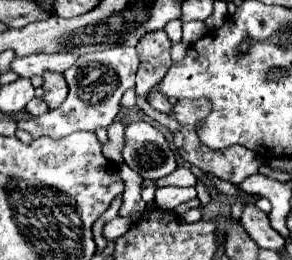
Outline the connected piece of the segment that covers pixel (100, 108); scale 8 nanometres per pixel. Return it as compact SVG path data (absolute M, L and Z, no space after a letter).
M127 46L127 48L109 48L105 52L93 52L89 56L93 58L89 58L91 62L87 66L71 66L69 70L65 70L69 96L61 104L61 108L47 112L39 118L17 122L18 129L27 130L33 138L47 136L53 140L61 140L71 132L77 130L93 132L97 128L107 128L113 122L113 118L119 112L119 102L125 90L129 90L135 84L135 72L139 66L137 52L135 48Z

